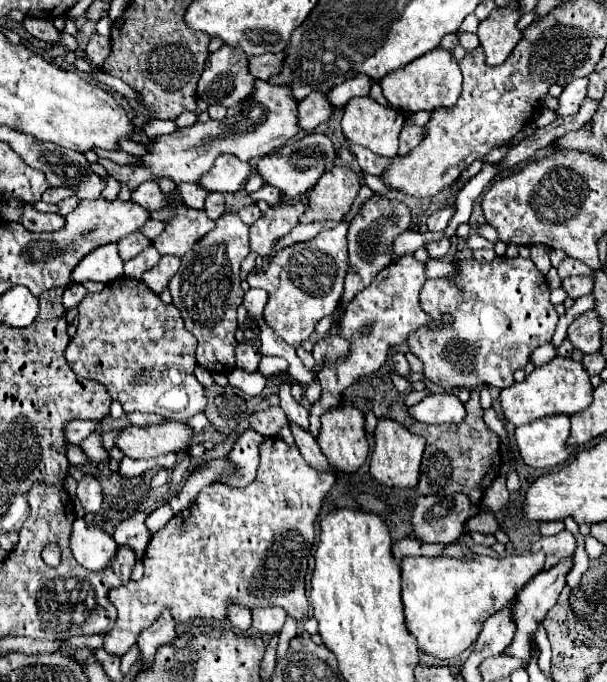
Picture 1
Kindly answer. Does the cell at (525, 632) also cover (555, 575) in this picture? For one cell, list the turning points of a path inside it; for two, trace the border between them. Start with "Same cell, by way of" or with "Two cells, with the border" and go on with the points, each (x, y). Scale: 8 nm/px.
Same cell, by way of (531, 608)

